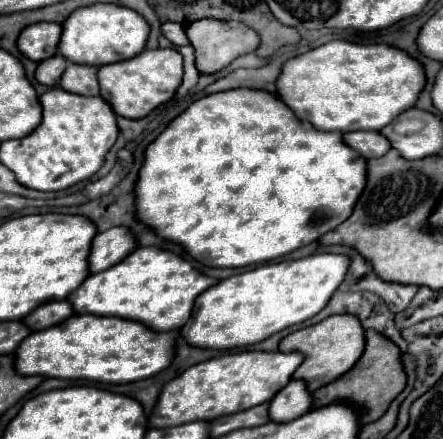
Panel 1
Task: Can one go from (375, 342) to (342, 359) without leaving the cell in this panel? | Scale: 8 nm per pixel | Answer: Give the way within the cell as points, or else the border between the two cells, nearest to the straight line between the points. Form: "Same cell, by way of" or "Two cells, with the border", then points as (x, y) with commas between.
Two cells, with the border (312, 394), (316, 390), (331, 384), (334, 380), (341, 378), (356, 365), (356, 362), (362, 357), (363, 351), (366, 349), (365, 329)

